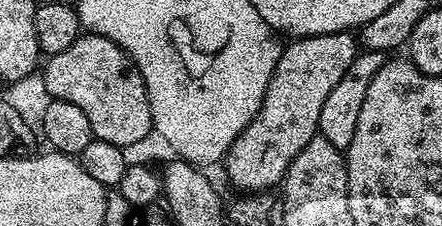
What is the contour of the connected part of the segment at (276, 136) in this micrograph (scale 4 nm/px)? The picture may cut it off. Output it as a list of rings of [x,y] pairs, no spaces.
[[[340,31],[339,33],[327,33],[326,35],[312,35],[306,39],[294,38],[293,43],[282,50],[279,61],[275,65],[275,73],[267,85],[267,93],[261,102],[259,113],[239,133],[231,145],[231,149],[225,155],[223,168],[225,175],[229,178],[229,183],[241,193],[265,193],[282,182],[295,157],[311,141],[313,136],[318,134],[317,126],[319,125],[319,112],[323,109],[323,101],[327,101],[327,93],[343,81],[343,73],[351,69],[355,57],[359,54],[359,39],[353,31]]]

